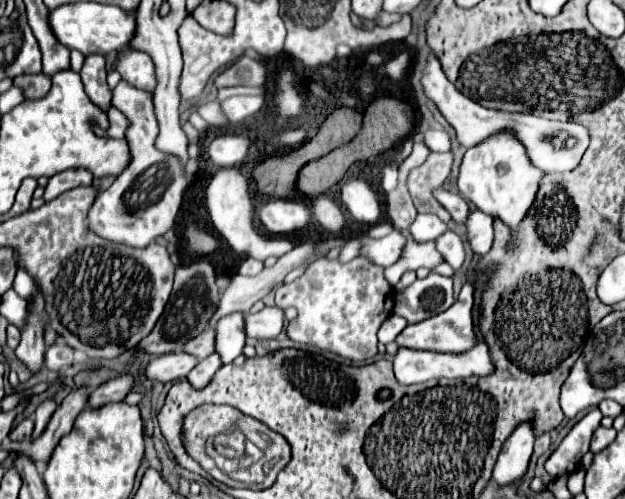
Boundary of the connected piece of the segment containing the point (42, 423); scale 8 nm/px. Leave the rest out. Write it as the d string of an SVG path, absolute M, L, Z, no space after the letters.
M45 399L45 401L37 407L37 411L35 411L35 431L33 431L33 437L37 437L37 435L41 433L41 429L47 427L47 421L51 419L51 415L53 415L55 409L57 409L55 399Z

